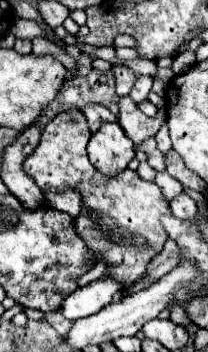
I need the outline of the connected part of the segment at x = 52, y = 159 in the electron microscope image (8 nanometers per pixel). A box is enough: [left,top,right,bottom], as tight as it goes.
[22,110,170,290]

